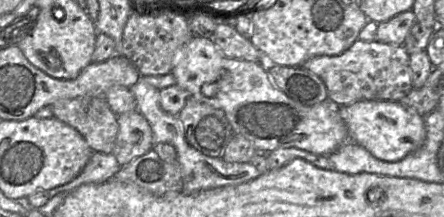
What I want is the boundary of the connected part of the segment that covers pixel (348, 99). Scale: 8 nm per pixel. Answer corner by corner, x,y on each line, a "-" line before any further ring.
356,40
349,49
337,56
315,56
302,67
320,77
327,90
327,99
339,106
351,105
362,100
400,102
412,89
409,54
403,46
373,40

